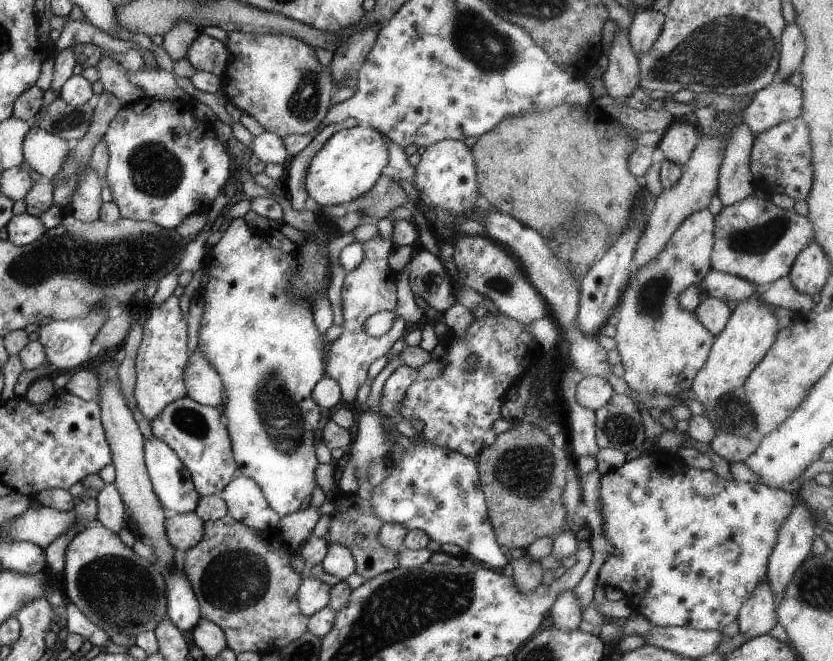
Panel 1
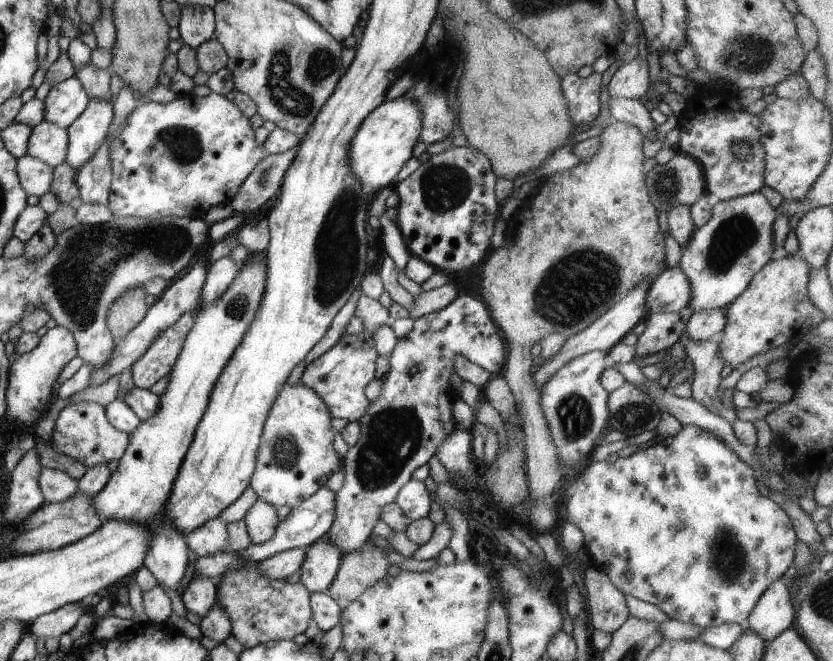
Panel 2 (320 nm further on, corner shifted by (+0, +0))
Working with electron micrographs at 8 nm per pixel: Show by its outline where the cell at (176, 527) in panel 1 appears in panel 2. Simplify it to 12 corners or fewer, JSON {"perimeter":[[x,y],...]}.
{"perimeter":[[217,516],[184,536],[197,557],[223,553],[226,524]]}

